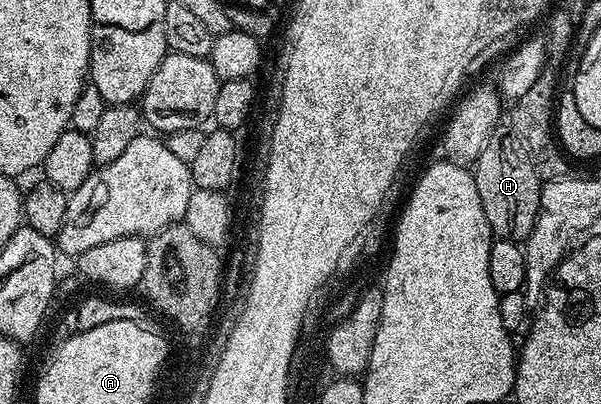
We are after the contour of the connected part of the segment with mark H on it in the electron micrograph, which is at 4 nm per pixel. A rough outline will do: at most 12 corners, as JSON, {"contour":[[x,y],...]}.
{"contour":[[491,135],[472,174],[491,232],[525,241],[542,183],[521,139]]}

